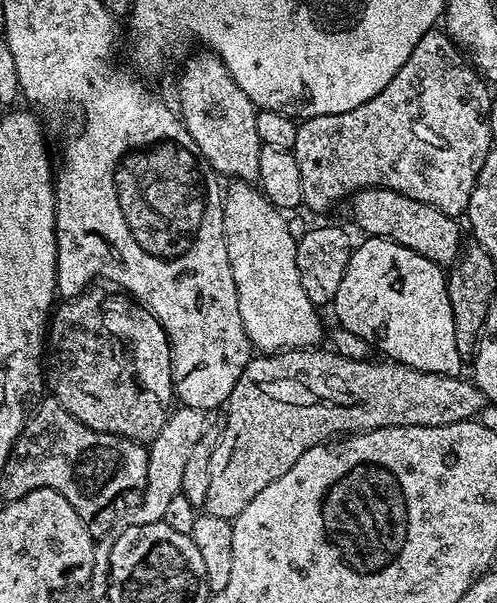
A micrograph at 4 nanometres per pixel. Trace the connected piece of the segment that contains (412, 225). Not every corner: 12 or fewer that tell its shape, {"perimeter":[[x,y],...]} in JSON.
{"perimeter":[[389,188],[351,197],[365,237],[430,262],[460,258],[461,221]]}

